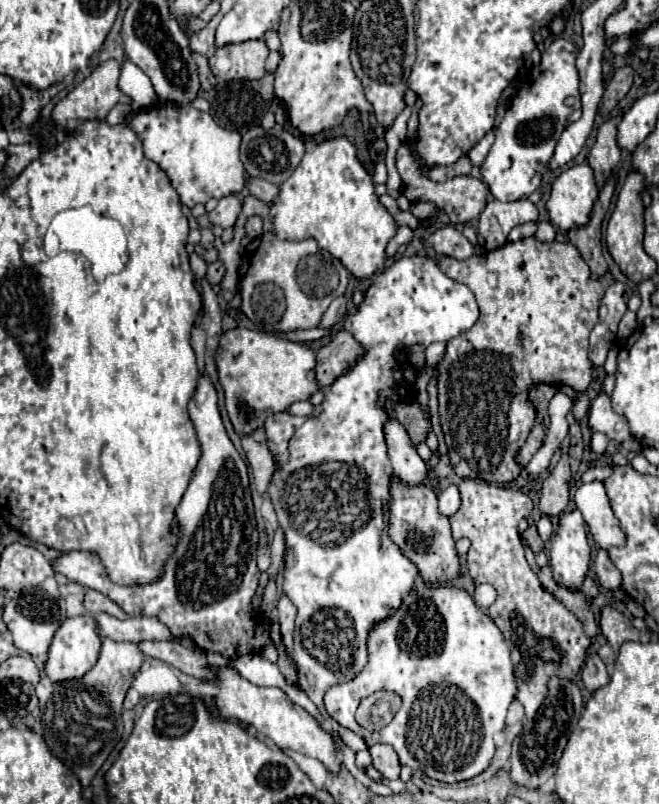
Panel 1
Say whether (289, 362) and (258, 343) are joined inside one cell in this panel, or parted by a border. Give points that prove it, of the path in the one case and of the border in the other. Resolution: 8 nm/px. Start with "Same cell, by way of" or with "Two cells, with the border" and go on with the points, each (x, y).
Same cell, by way of (274, 348)

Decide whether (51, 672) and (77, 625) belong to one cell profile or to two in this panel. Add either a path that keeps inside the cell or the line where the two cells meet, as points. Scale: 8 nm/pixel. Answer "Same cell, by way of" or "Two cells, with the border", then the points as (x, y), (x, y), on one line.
Same cell, by way of (62, 675), (72, 656)

